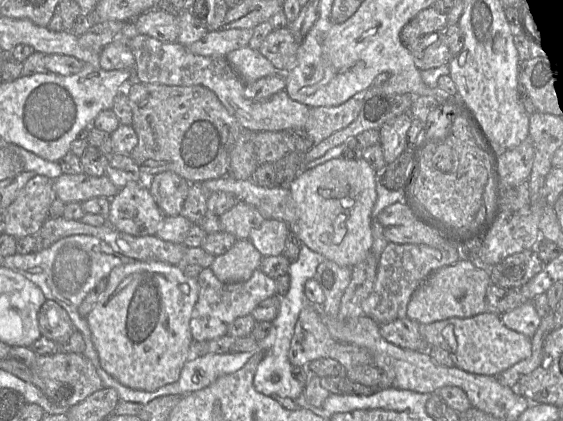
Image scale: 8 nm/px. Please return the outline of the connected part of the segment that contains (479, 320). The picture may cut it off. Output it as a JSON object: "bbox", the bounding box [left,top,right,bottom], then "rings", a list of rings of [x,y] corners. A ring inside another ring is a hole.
{"bbox":[419,312,532,377],"rings":[[[483,312],[469,318],[450,318],[419,326],[427,347],[446,350],[454,365],[470,373],[498,377],[503,371],[528,358],[532,353],[531,338],[506,327],[500,316]]]}

